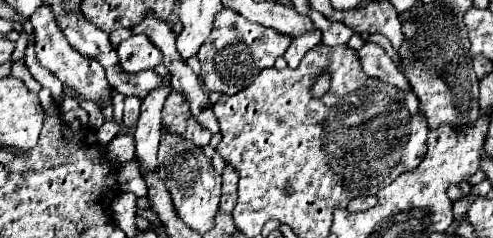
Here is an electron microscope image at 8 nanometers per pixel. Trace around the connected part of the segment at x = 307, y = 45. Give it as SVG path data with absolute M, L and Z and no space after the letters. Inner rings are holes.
M318 29L310 31L310 33L306 33L306 35L298 37L298 39L294 39L292 45L288 47L286 55L284 55L284 59L288 61L288 67L290 67L290 69L296 69L296 67L300 65L302 57L304 57L312 47L316 47L320 41L322 41L322 33L320 33Z

